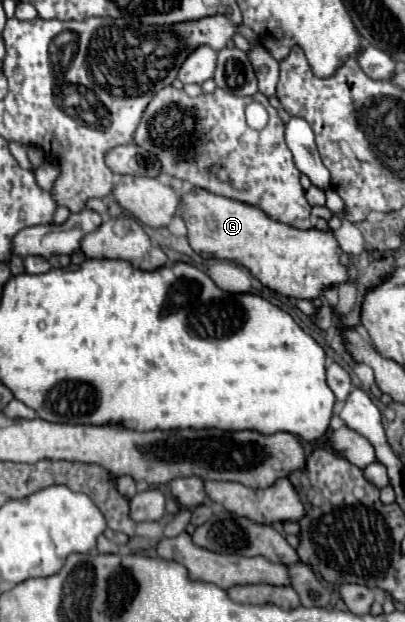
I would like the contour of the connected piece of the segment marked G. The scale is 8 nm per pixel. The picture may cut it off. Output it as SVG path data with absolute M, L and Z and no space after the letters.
M190 190L182 196L182 218L188 226L188 242L202 258L232 260L252 272L270 290L296 300L316 300L326 288L350 280L350 264L342 262L342 248L332 230L300 230L276 222L258 206L244 204L206 190Z

